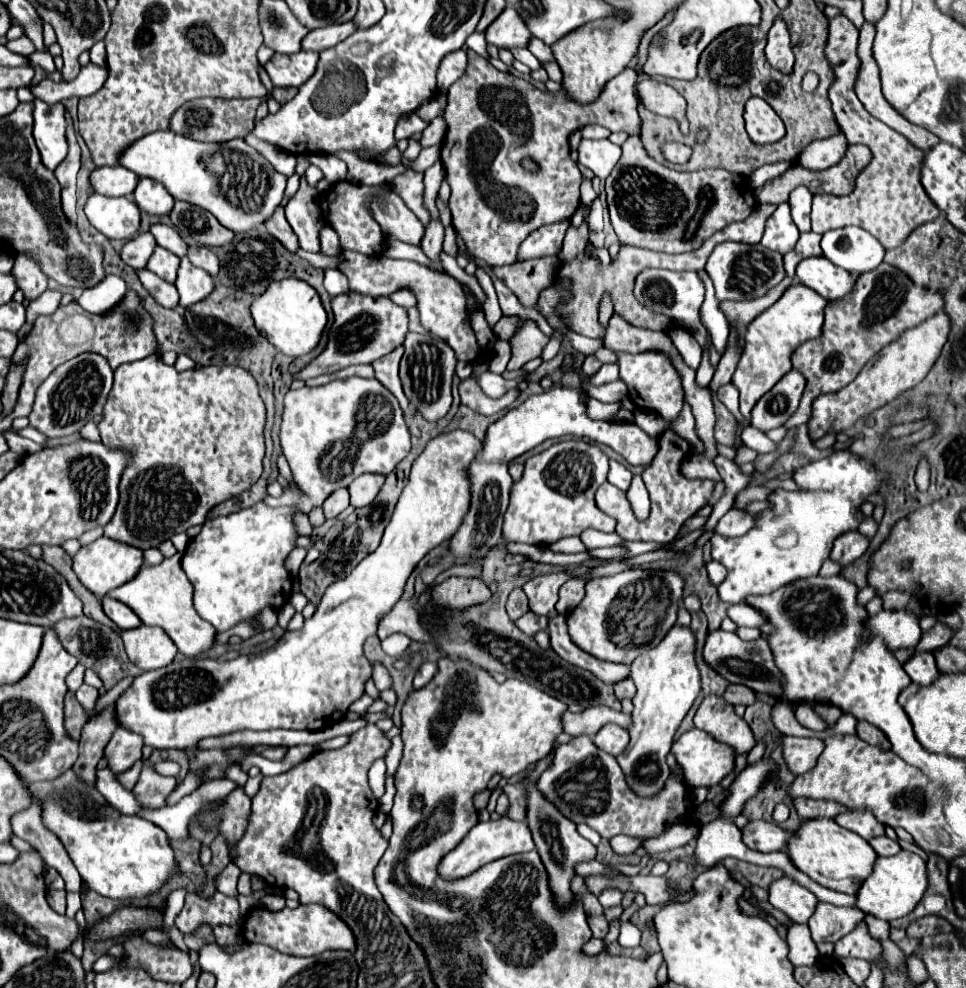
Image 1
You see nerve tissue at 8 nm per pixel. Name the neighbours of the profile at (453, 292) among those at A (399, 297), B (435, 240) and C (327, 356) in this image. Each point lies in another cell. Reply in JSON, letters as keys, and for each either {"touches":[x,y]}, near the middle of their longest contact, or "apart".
{"A":{"touches":[408,289]},"B":{"touches":[435,271]},"C":{"touches":[368,295]}}

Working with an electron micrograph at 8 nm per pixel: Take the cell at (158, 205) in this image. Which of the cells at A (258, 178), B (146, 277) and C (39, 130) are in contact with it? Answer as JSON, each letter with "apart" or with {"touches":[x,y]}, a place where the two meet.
{"A":{"touches":[161,183]},"B":"apart","C":"apart"}

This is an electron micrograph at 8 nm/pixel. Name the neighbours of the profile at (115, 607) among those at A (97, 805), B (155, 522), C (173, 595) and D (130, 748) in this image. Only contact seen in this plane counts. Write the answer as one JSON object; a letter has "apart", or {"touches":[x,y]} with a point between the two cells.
{"A":"apart","B":"apart","C":{"touches":[128,606]},"D":"apart"}

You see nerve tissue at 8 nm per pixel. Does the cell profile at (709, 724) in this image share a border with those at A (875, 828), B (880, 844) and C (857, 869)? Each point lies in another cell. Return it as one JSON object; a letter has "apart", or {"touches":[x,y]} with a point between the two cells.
{"A":"apart","B":"apart","C":"apart"}

